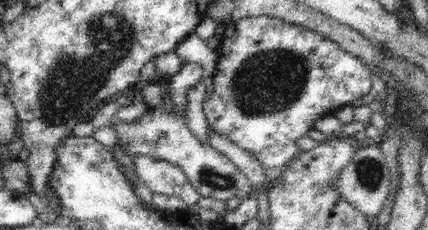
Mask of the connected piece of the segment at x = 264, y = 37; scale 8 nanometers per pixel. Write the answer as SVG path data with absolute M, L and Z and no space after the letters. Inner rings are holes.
M255 16L245 17L235 22L227 22L227 28L220 40L219 47L215 50L218 58L216 62L216 70L213 75L214 92L211 99L204 100L203 113L208 120L208 126L213 131L227 137L233 141L233 144L242 148L244 151L250 152L265 169L281 167L295 156L299 147L295 140L307 136L308 132L313 128L313 122L318 118L323 118L328 115L333 115L339 109L350 105L355 99L366 96L371 91L371 75L369 68L362 64L359 58L356 58L350 52L343 49L337 42L331 41L322 34L314 32L313 30L304 28L301 25L279 20L278 18L271 18L269 16Z

